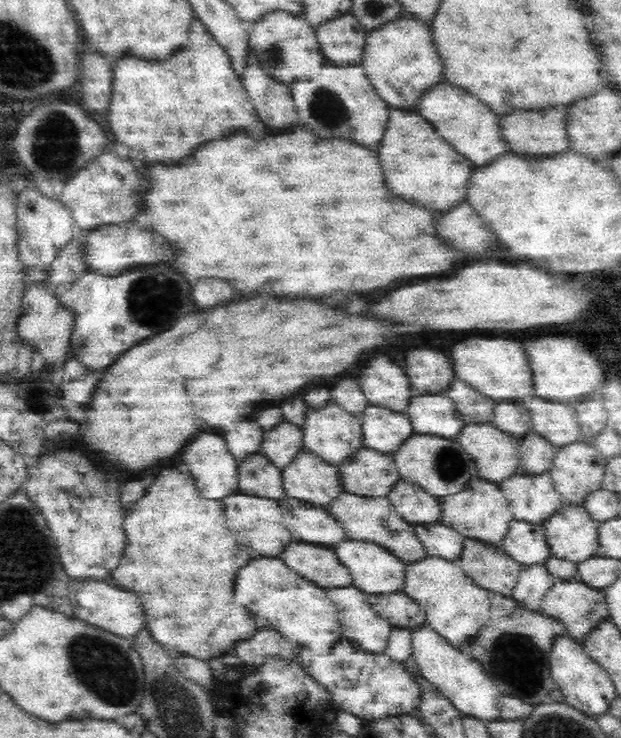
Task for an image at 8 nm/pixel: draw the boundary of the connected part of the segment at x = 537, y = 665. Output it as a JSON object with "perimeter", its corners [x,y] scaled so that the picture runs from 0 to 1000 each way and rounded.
{"perimeter":[[[787,801],[787,814],[787,837],[770,859],[757,864],[750,882],[757,890],[770,894],[773,902],[779,902],[808,940],[834,943],[850,954],[866,954],[894,934],[882,886],[895,863],[911,862],[915,854],[897,839],[844,824],[826,808]]]}

